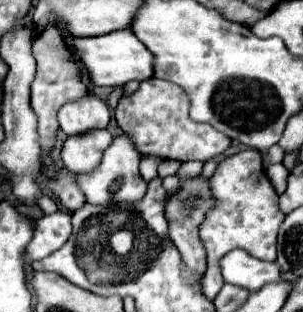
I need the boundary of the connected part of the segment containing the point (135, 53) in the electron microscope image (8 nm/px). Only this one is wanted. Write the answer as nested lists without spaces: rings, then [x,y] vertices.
[[[119,29],[107,35],[99,35],[99,37],[75,39],[75,55],[87,67],[93,85],[123,87],[125,83],[133,79],[145,81],[153,77],[153,65],[151,65],[153,57],[147,51],[147,47],[133,35],[131,29]]]

